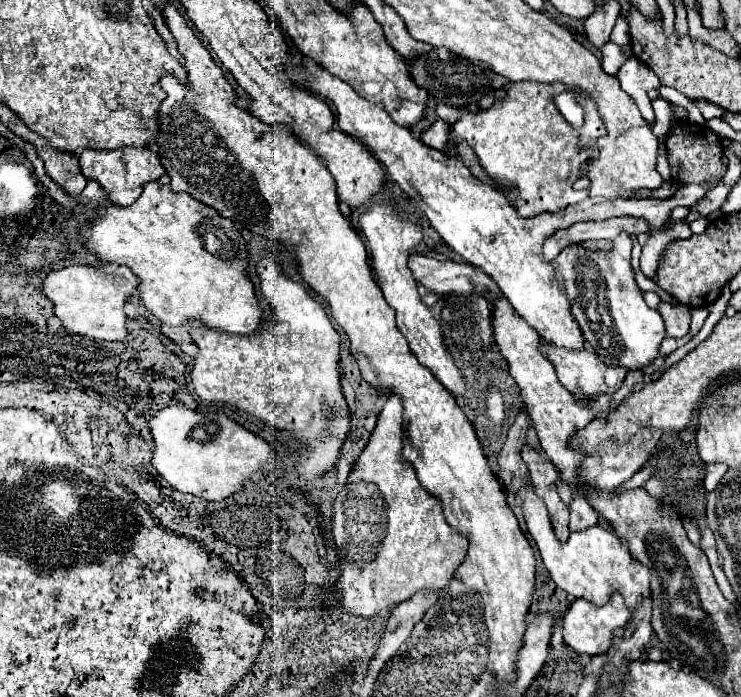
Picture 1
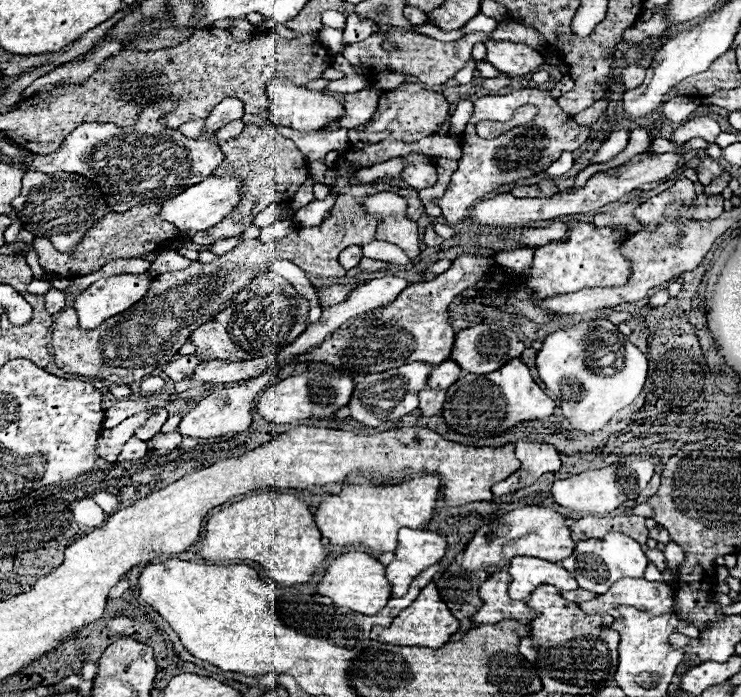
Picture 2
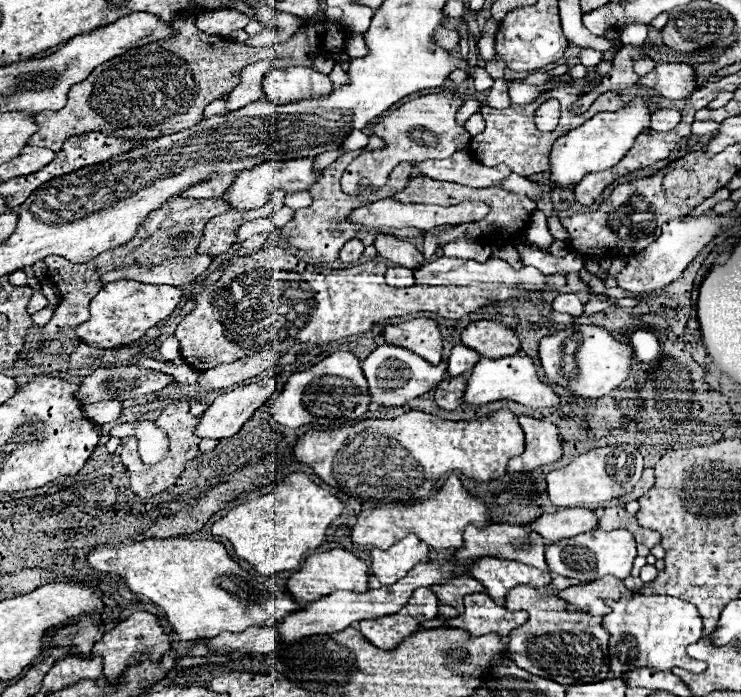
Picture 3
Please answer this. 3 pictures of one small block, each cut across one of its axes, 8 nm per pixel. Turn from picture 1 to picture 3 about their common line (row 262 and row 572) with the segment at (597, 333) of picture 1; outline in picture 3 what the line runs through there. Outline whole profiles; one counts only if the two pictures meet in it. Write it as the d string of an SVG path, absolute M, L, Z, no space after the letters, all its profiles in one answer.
M622 528L610 530L610 532L604 532L604 530L584 532L574 538L560 540L548 546L546 550L546 564L554 574L576 578L584 584L592 580L600 580L606 574L612 574L616 578L628 578L634 558L636 558L636 542L632 534L628 534L628 530L622 530Z

